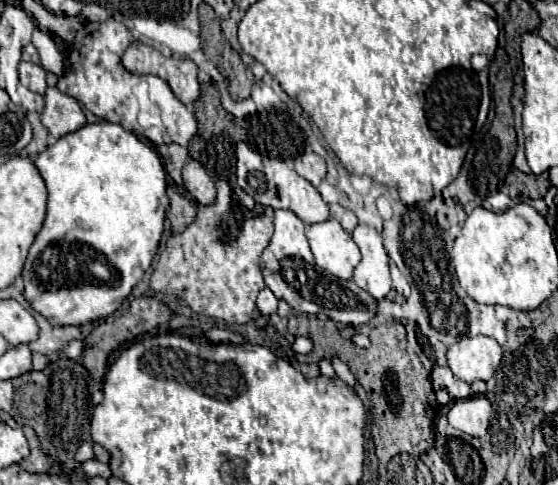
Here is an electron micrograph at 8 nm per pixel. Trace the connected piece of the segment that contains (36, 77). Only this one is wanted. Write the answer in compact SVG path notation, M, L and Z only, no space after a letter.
M21 62L19 64L19 80L23 86L27 86L33 92L43 94L47 84L45 84L45 70L39 64L31 62Z

